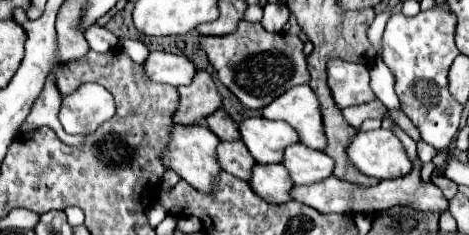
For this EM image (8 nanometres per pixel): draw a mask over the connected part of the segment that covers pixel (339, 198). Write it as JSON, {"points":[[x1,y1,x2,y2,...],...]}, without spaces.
{"points":[[415,166,411,170,411,176,403,176,403,178,397,178,397,180,381,180,377,186,373,188,361,188,361,186,351,186,335,176,329,176,327,180,321,180,317,184,305,184,305,186,295,186,291,188,291,198,301,202,301,204,307,204,319,212,335,212,335,214,345,214,345,212,369,212,369,214,375,214,375,212,381,212,381,210,389,210,393,206,409,206,413,210,419,210,419,212,437,212,437,214,443,214,447,208,449,208,449,202,445,200,443,192,433,186,433,184,423,184,421,182,421,176,419,176,419,168]]}

